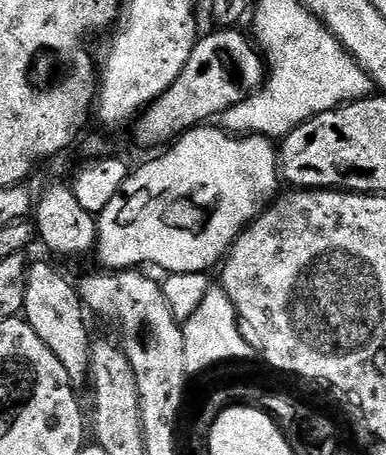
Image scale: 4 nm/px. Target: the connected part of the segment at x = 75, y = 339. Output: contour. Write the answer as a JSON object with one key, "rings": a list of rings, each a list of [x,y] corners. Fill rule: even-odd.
{"rings":[[[32,261],[28,266],[26,275],[26,295],[24,296],[23,320],[34,327],[34,335],[58,355],[58,363],[66,367],[66,375],[74,383],[84,383],[88,379],[90,367],[90,347],[93,338],[88,337],[88,325],[84,322],[86,306],[80,300],[80,295],[75,284],[72,285],[52,265],[44,261]]]}

